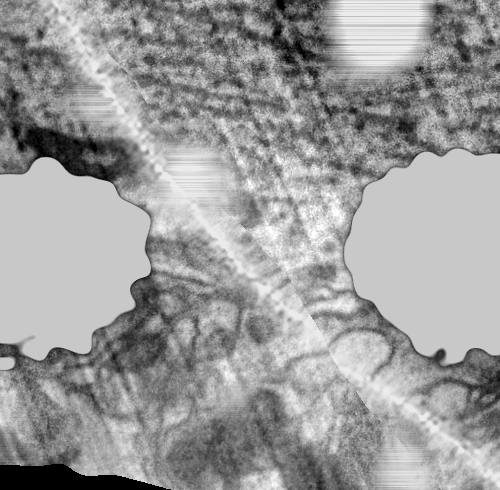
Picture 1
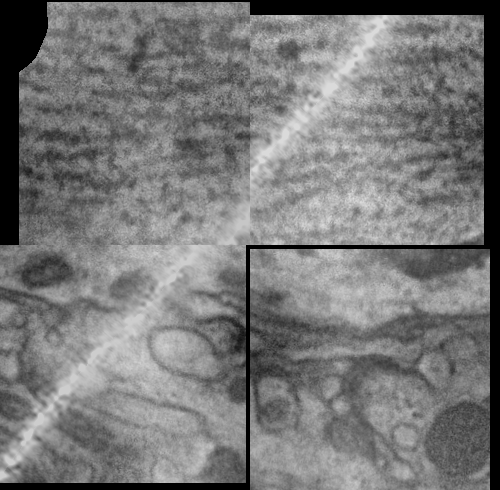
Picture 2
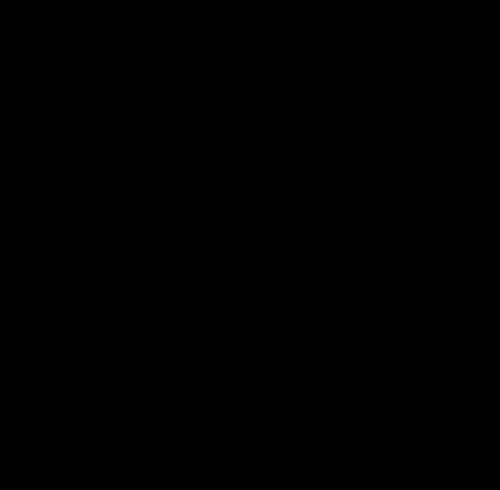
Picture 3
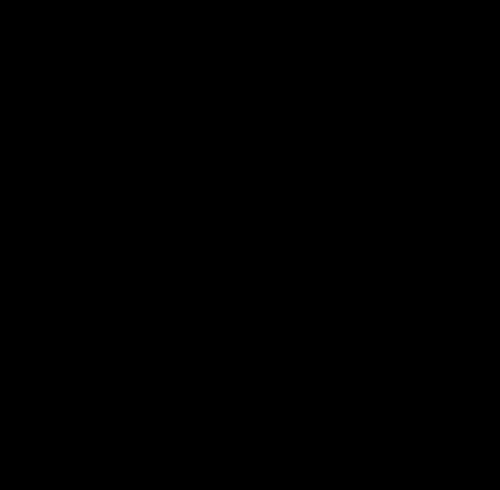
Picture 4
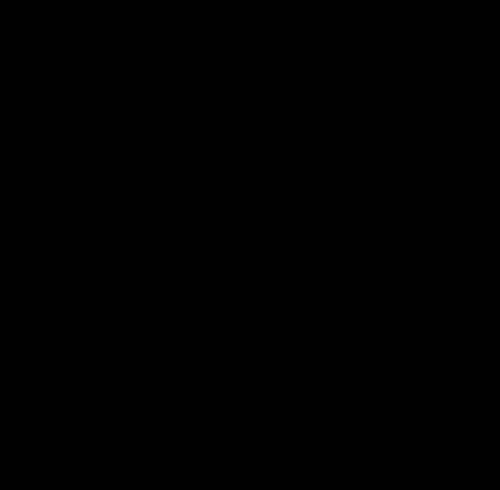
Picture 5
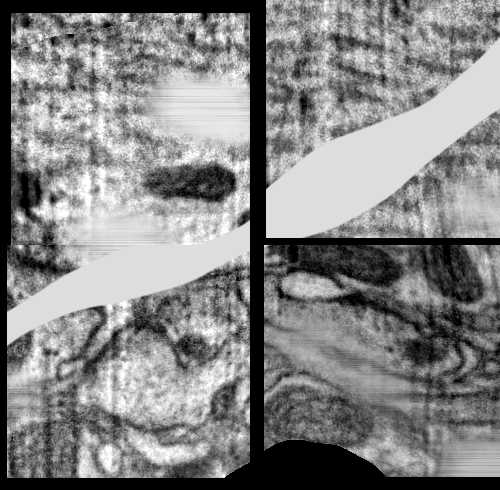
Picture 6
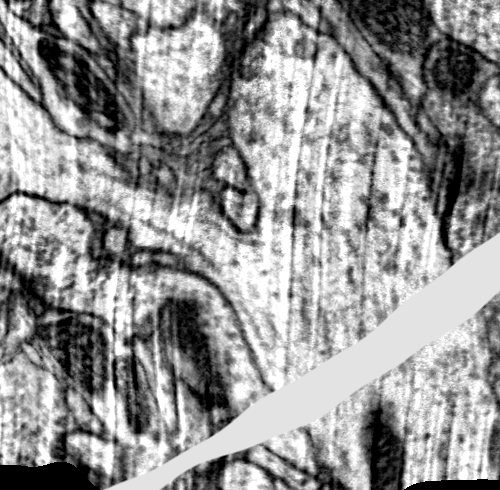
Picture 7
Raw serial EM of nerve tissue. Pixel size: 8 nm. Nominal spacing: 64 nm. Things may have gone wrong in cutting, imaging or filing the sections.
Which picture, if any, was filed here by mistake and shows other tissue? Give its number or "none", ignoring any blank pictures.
7

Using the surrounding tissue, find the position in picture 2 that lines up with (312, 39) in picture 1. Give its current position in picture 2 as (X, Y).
(253, 84)

